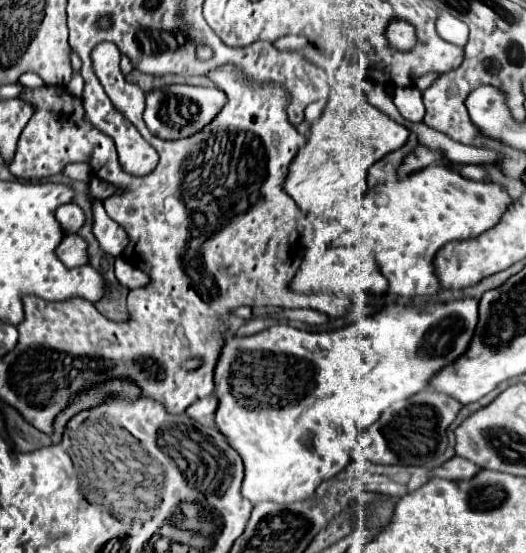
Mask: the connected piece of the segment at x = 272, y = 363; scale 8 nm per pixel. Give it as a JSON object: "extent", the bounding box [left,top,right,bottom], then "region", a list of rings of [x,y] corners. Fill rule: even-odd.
{"extent":[215,299,477,506],"region":[[[477,299],[423,305],[395,303],[337,331],[313,333],[279,323],[251,337],[227,339],[215,369],[215,395],[219,397],[215,421],[229,445],[243,457],[243,497],[247,497],[253,506],[261,501],[303,501],[315,493],[321,481],[343,471],[349,461],[367,459],[367,455],[373,453],[373,439],[367,429],[387,409],[399,409],[401,403],[423,391],[431,383],[435,371],[441,371],[447,363],[459,359],[469,347],[477,321]]]}

